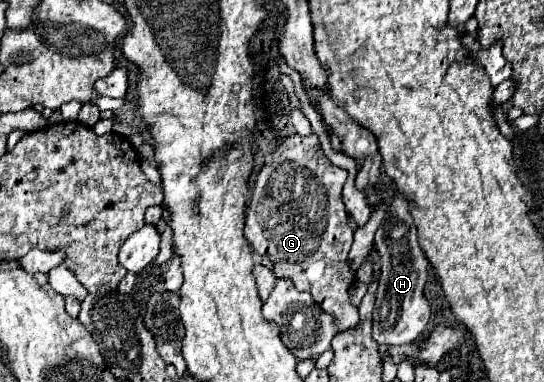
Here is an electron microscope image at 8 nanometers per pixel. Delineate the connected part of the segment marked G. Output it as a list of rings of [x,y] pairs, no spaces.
[[[291,134],[273,154],[267,156],[263,168],[259,170],[245,218],[245,238],[251,248],[261,256],[267,254],[267,258],[275,264],[273,272],[277,278],[289,278],[299,290],[309,292],[313,300],[321,306],[321,310],[325,310],[325,314],[331,314],[337,320],[337,332],[345,332],[359,324],[357,308],[349,300],[349,288],[355,280],[355,272],[349,268],[353,230],[347,224],[349,218],[341,200],[347,174],[347,170],[337,168],[329,162],[315,134]]]

